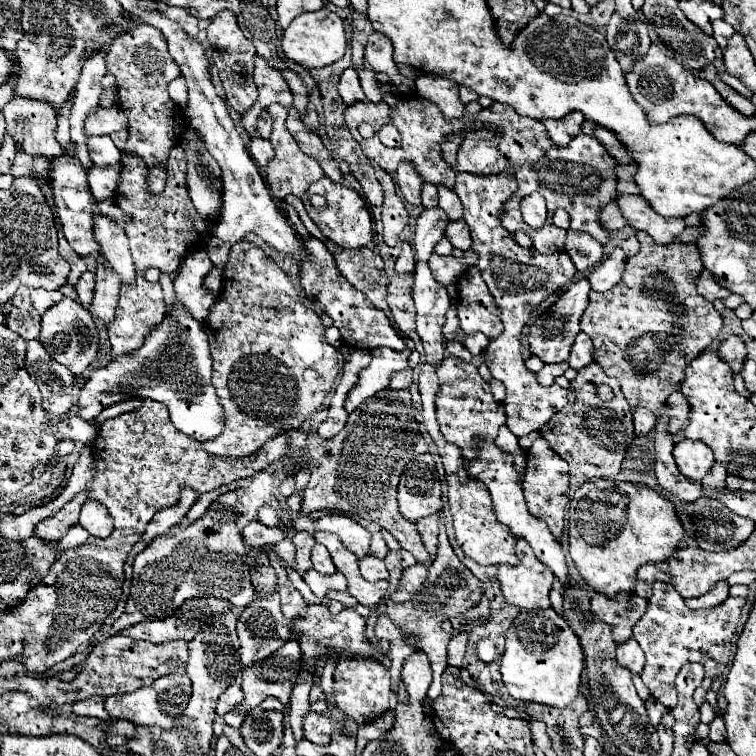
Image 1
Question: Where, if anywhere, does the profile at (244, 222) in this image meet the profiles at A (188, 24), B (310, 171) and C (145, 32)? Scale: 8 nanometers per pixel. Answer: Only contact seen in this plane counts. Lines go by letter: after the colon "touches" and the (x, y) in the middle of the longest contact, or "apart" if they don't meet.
A: touches (177, 23)
B: touches (268, 189)
C: touches (166, 43)

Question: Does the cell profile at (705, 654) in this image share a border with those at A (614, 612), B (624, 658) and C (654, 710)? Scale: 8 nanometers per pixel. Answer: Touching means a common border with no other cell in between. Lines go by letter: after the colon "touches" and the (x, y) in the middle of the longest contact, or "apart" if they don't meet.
A: touches (639, 618)
B: touches (642, 652)
C: touches (660, 702)

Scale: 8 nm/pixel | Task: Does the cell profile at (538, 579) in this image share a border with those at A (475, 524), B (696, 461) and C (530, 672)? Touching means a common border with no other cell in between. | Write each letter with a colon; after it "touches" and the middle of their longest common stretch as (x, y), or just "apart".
A: touches (514, 556)
B: apart
C: touches (535, 609)

